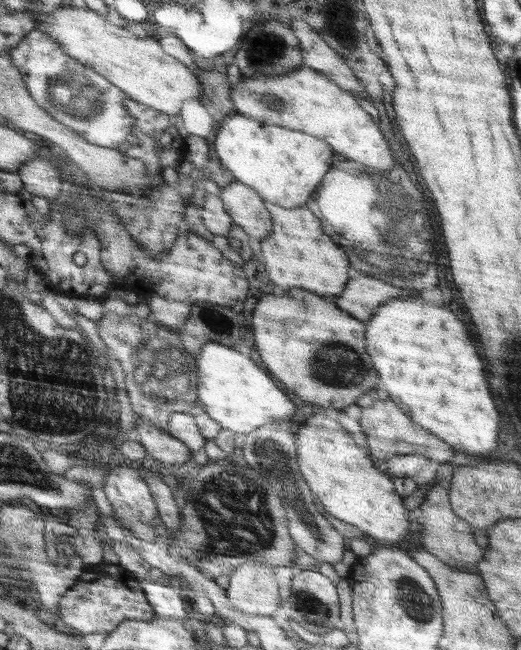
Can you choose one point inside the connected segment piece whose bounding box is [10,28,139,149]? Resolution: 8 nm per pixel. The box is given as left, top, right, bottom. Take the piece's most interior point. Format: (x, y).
(84, 101)

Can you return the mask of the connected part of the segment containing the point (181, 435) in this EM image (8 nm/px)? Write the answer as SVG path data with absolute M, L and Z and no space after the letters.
M173 412L164 430L182 441L192 453L202 450L207 441L195 423L194 413Z

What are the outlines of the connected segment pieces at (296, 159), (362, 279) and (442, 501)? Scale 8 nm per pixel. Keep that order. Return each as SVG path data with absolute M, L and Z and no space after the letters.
M228 115L218 124L214 150L221 166L253 188L264 201L284 208L305 205L333 165L333 148L315 136L278 125L259 122L246 115Z
M353 273L338 298L333 298L331 302L350 316L367 321L380 305L394 298L408 298L412 295L420 294L418 290L398 288L379 278Z
M434 485L427 490L425 498L420 506L422 515L426 518L424 522L424 548L436 556L441 562L457 569L458 566L474 565L478 566L478 562L484 558L480 546L474 542L472 530L470 526L460 520L452 511L449 502L448 492L440 485Z

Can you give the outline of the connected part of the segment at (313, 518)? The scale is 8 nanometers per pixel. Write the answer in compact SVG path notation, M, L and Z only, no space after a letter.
M273 422L263 424L256 430L244 434L246 438L242 444L243 456L245 461L257 470L259 477L266 478L275 488L276 496L280 498L286 510L288 532L297 546L316 561L334 566L343 560L348 541L331 526L323 516L321 508L314 504L314 495L299 471L295 434L286 428L284 423Z

